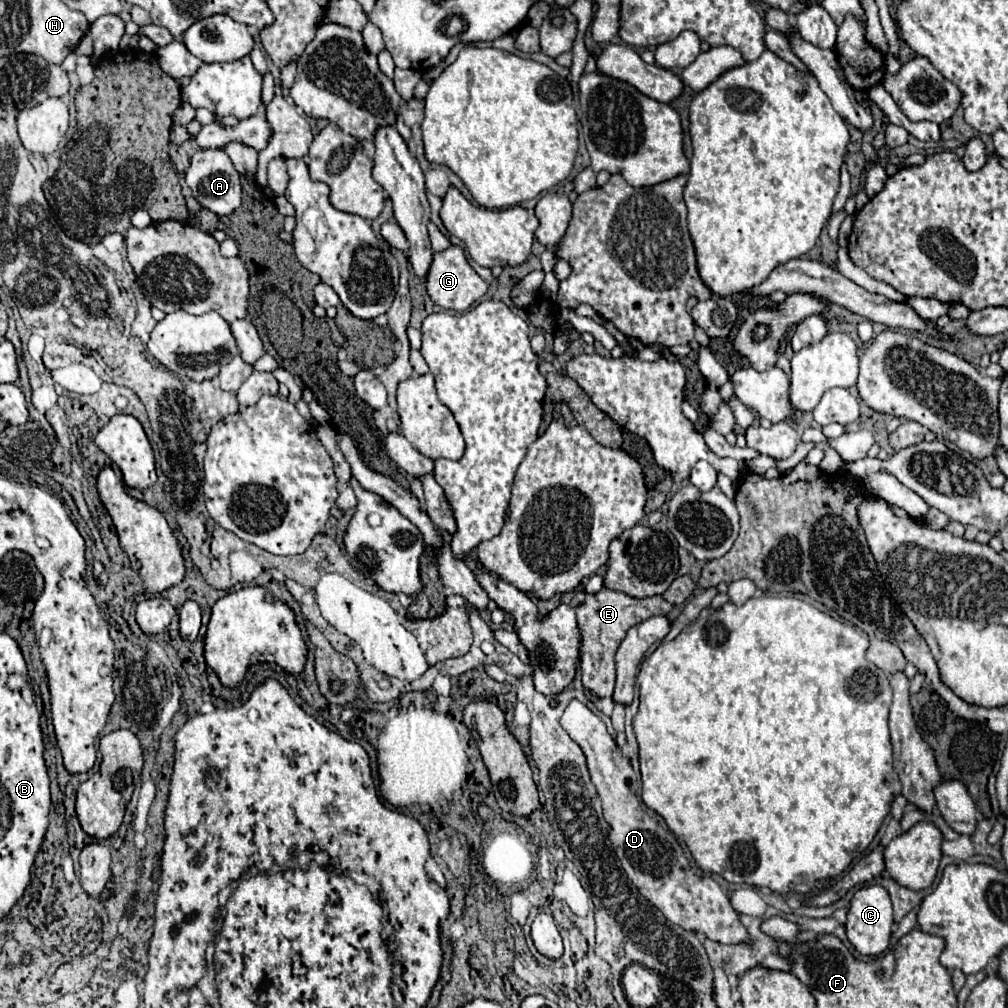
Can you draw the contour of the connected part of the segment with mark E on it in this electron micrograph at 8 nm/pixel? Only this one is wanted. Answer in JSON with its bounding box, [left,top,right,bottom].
[570,590,672,698]

